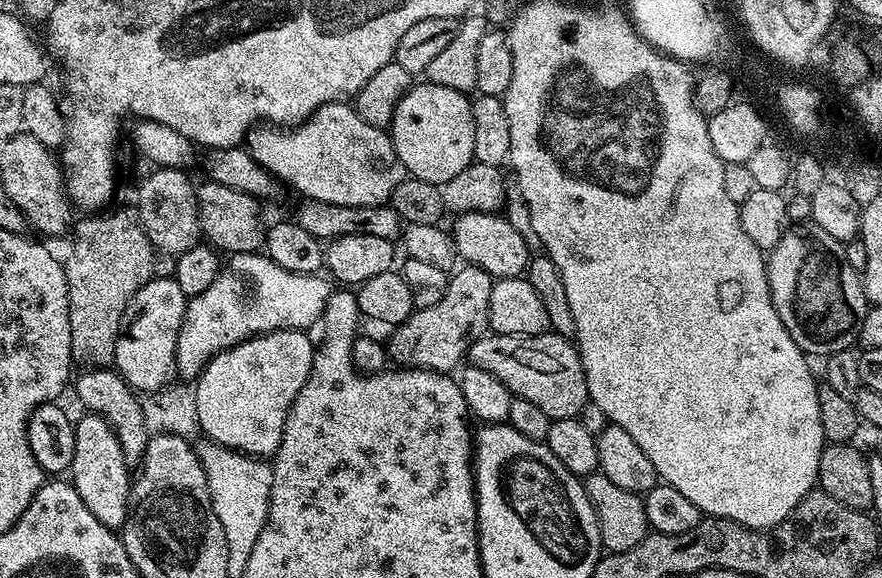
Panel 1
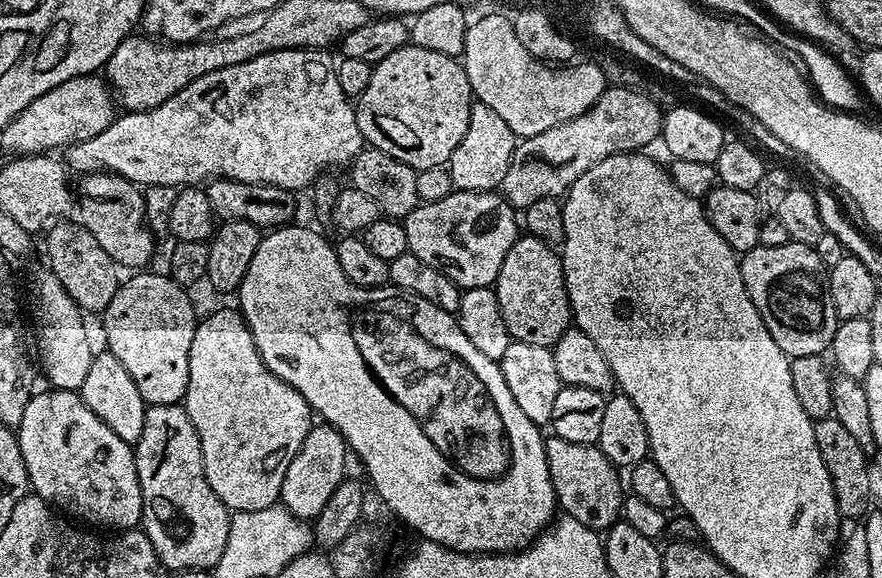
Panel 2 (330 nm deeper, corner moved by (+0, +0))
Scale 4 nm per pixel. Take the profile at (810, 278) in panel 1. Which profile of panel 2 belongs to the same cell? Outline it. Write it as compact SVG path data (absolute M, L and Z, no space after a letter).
M790 242L786 246L757 246L740 256L742 282L748 288L754 306L758 306L758 314L762 314L766 330L770 330L770 338L774 338L774 342L778 342L778 346L790 358L818 356L831 349L838 321L834 310L834 298L830 298L829 271L811 244Z

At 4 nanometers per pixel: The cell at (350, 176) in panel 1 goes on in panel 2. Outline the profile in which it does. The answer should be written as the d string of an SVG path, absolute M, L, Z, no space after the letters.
M287 48L277 52L267 52L258 58L250 58L246 62L238 62L238 66L226 66L222 70L202 74L202 78L190 82L190 86L178 90L178 94L166 98L162 106L154 106L154 110L145 112L124 112L113 118L110 126L102 130L102 134L94 134L94 138L86 138L86 142L68 145L66 149L67 167L76 174L112 172L115 176L126 178L137 186L170 186L179 189L181 186L200 186L214 180L237 180L251 184L278 186L293 194L299 193L299 188L311 189L322 174L329 170L336 170L332 168L338 167L339 164L351 165L352 159L366 146L362 130L358 130L358 118L353 101L346 94L342 94L336 64L328 55L327 51L318 48Z

